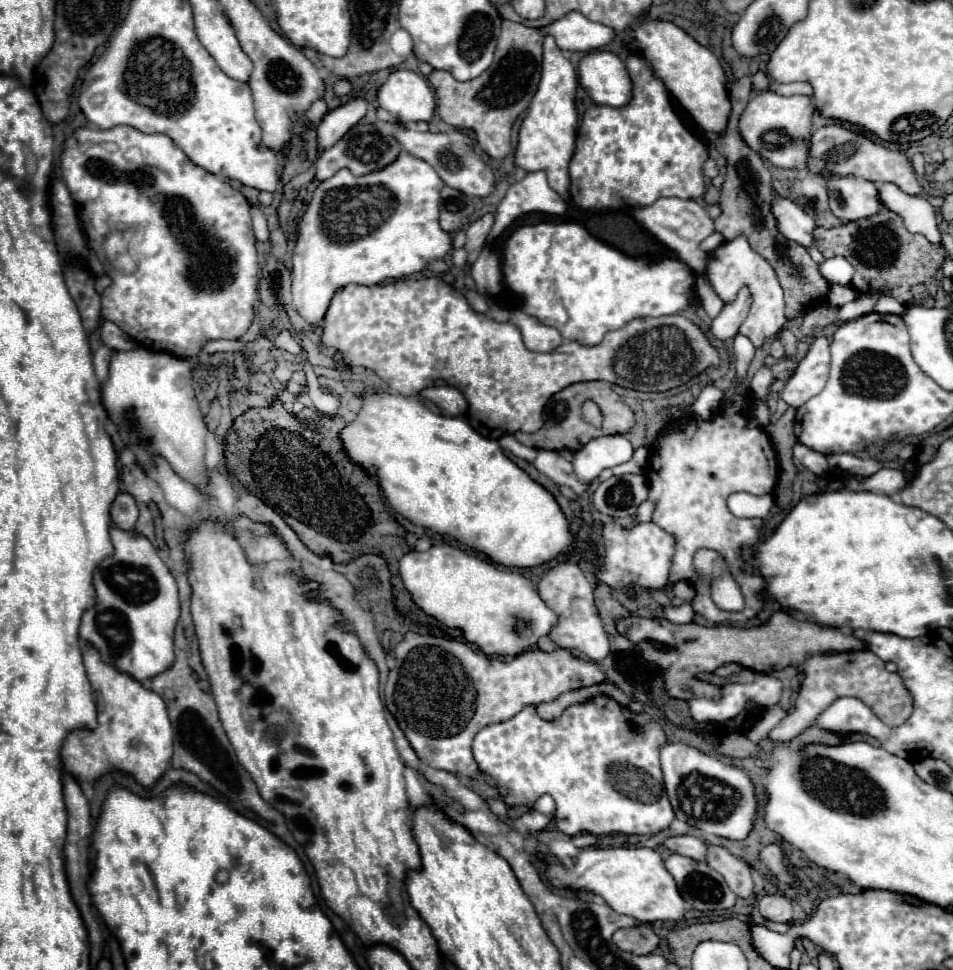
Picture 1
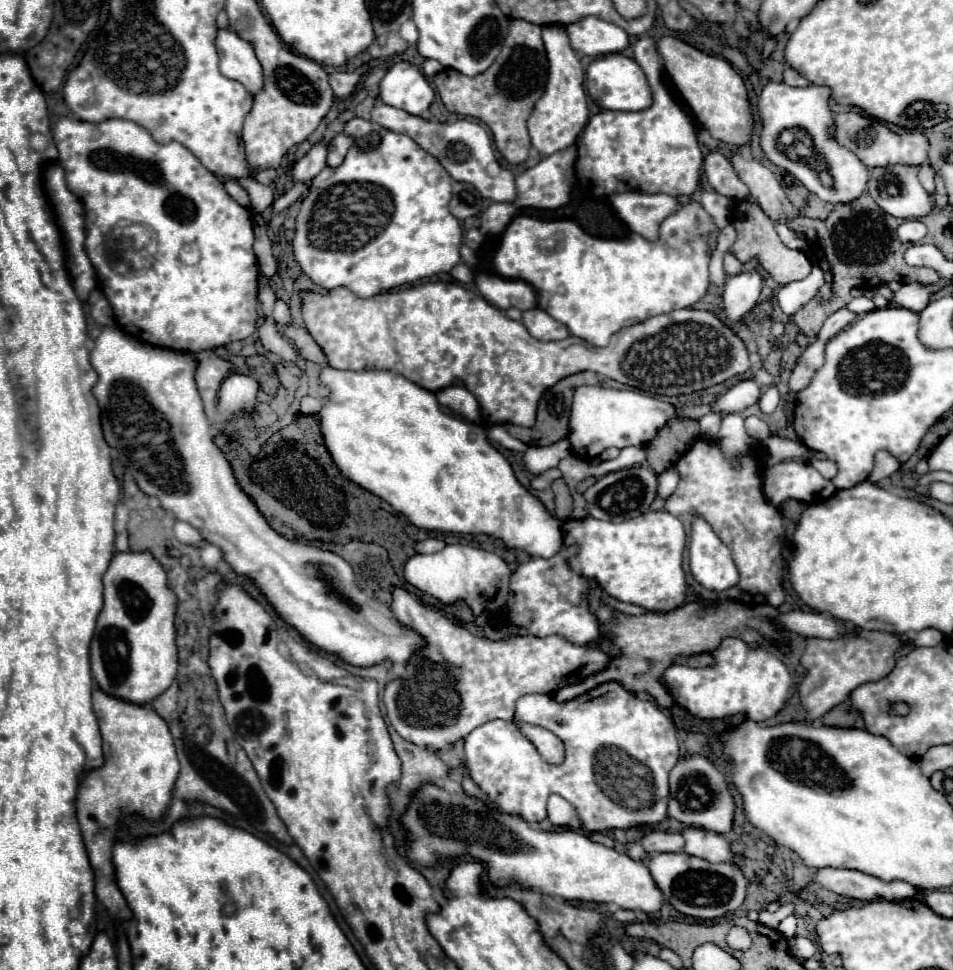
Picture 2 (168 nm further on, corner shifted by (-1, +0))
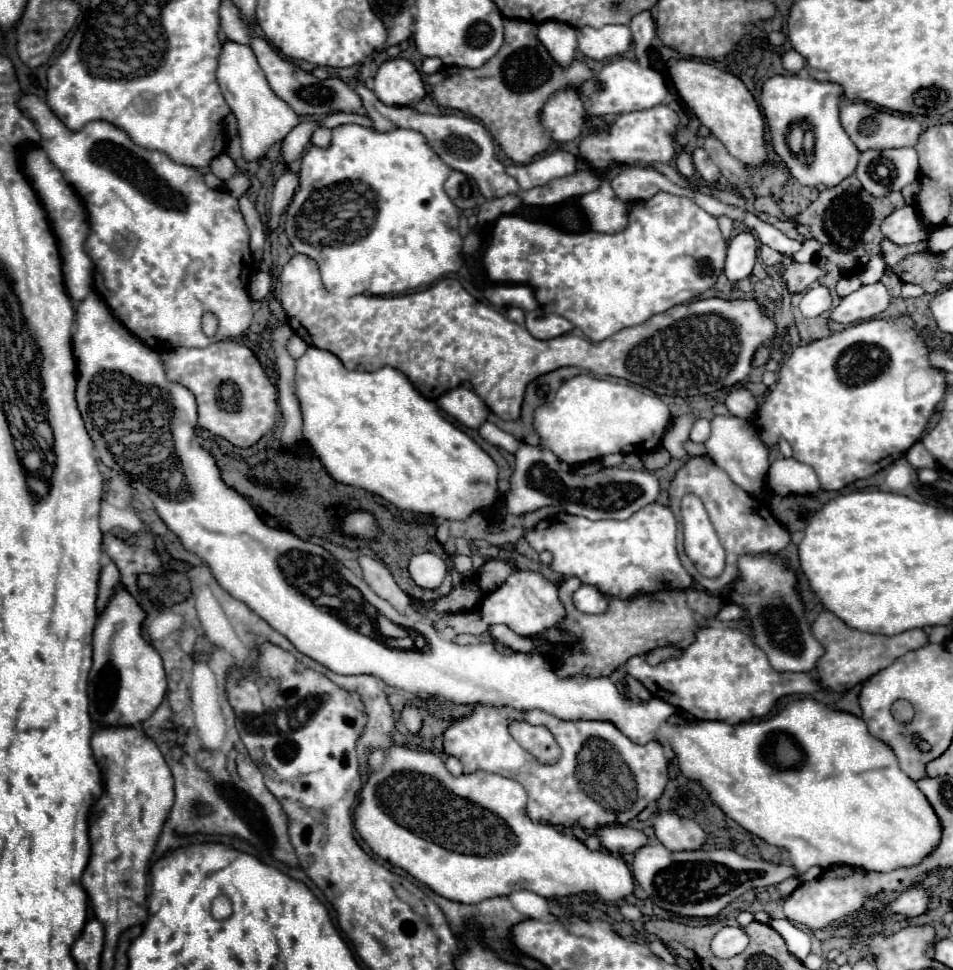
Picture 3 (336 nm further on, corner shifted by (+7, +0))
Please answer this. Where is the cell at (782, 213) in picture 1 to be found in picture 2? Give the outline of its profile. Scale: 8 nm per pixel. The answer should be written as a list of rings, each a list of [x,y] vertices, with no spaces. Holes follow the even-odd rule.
[[[736,153],[732,157],[732,165],[738,177],[750,187],[750,193],[756,197],[768,219],[776,223],[786,223],[800,217],[798,207],[794,207],[794,203],[786,197],[782,185],[776,181],[770,169],[756,163],[744,153]]]

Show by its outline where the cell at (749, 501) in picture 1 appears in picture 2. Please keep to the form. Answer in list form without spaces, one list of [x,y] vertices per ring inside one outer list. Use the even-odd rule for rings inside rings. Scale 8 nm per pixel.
[[[804,461],[776,463],[776,475],[764,475],[764,495],[770,505],[778,507],[784,499],[798,499],[808,505],[822,503],[834,495],[836,487]]]

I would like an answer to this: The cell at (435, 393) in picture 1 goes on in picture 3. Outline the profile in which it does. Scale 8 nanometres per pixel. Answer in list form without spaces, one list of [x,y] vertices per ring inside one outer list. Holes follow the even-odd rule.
[[[456,387],[448,393],[444,393],[438,399],[438,407],[446,415],[454,417],[458,423],[462,423],[470,429],[478,429],[490,413],[486,403],[482,403],[482,399],[468,387]]]

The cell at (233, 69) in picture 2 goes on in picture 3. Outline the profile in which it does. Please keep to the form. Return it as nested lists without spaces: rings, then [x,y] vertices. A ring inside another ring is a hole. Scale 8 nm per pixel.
[[[226,41],[220,53],[220,65],[216,71],[224,101],[228,103],[230,111],[238,119],[238,135],[240,135],[240,145],[242,145],[242,157],[244,161],[260,161],[266,157],[268,149],[284,139],[290,129],[294,129],[300,123],[300,117],[294,113],[294,109],[280,99],[268,85],[264,71],[260,69],[256,55],[248,45],[232,43]]]

